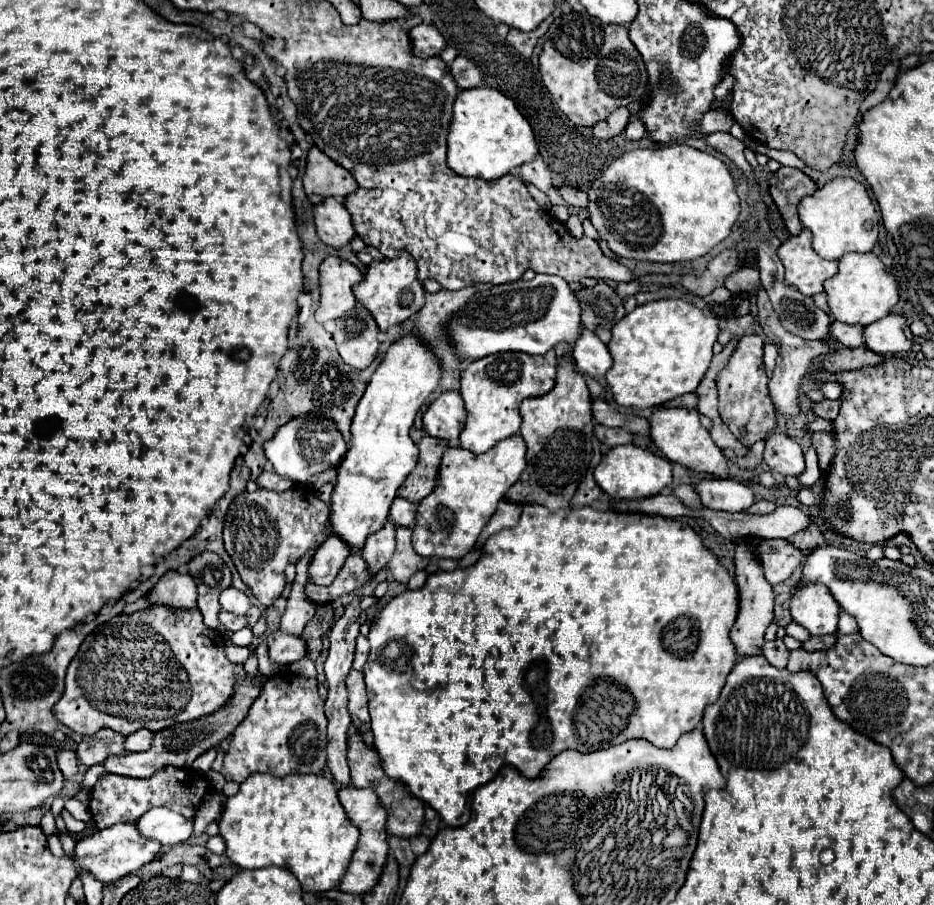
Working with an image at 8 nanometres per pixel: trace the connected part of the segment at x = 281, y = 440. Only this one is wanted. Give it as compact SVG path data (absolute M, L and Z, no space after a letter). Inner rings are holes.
M302 415L292 419L282 429L278 429L278 433L270 441L264 443L264 453L274 471L302 485L312 475L318 475L330 467L338 467L346 449L348 447L334 423L330 423L330 419L318 419L318 415Z

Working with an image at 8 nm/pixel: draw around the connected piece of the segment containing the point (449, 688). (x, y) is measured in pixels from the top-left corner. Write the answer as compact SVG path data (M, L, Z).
M528 503L524 505L520 523L490 537L474 565L428 575L420 589L396 595L370 625L370 655L364 665L364 679L368 689L374 747L380 753L382 767L390 779L406 785L412 795L430 803L446 825L460 827L470 819L472 795L478 785L486 785L494 779L498 769L504 765L518 767L522 775L538 777L544 765L564 749L590 753L636 737L644 737L656 747L670 749L684 733L698 727L704 707L718 699L726 677L736 663L736 647L730 641L730 629L736 623L738 611L740 593L736 581L690 525L660 515L618 513L612 509L596 511L592 507L572 507L568 511L562 509L552 513L544 505Z

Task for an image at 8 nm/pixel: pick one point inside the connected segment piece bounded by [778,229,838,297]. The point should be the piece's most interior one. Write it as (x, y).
(804, 267)

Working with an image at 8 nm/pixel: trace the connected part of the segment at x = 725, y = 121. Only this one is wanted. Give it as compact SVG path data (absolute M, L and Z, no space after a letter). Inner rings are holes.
M712 109L712 111L708 111L702 117L700 131L704 135L714 133L714 131L730 131L732 125L734 125L734 119L732 119L732 115L728 111L724 111L724 109Z

